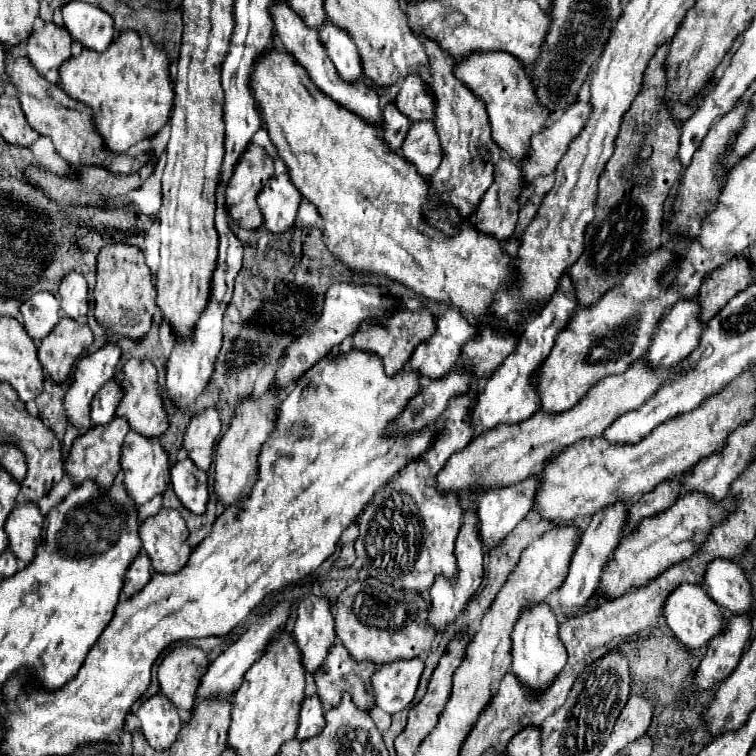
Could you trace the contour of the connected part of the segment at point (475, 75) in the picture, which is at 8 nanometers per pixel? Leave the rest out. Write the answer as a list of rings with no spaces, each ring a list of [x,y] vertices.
[[[471,53],[467,59],[457,63],[455,75],[485,101],[495,143],[507,151],[513,161],[525,161],[531,149],[531,137],[545,129],[551,111],[539,105],[533,81],[525,73],[523,63],[517,57],[511,57],[511,53]]]

